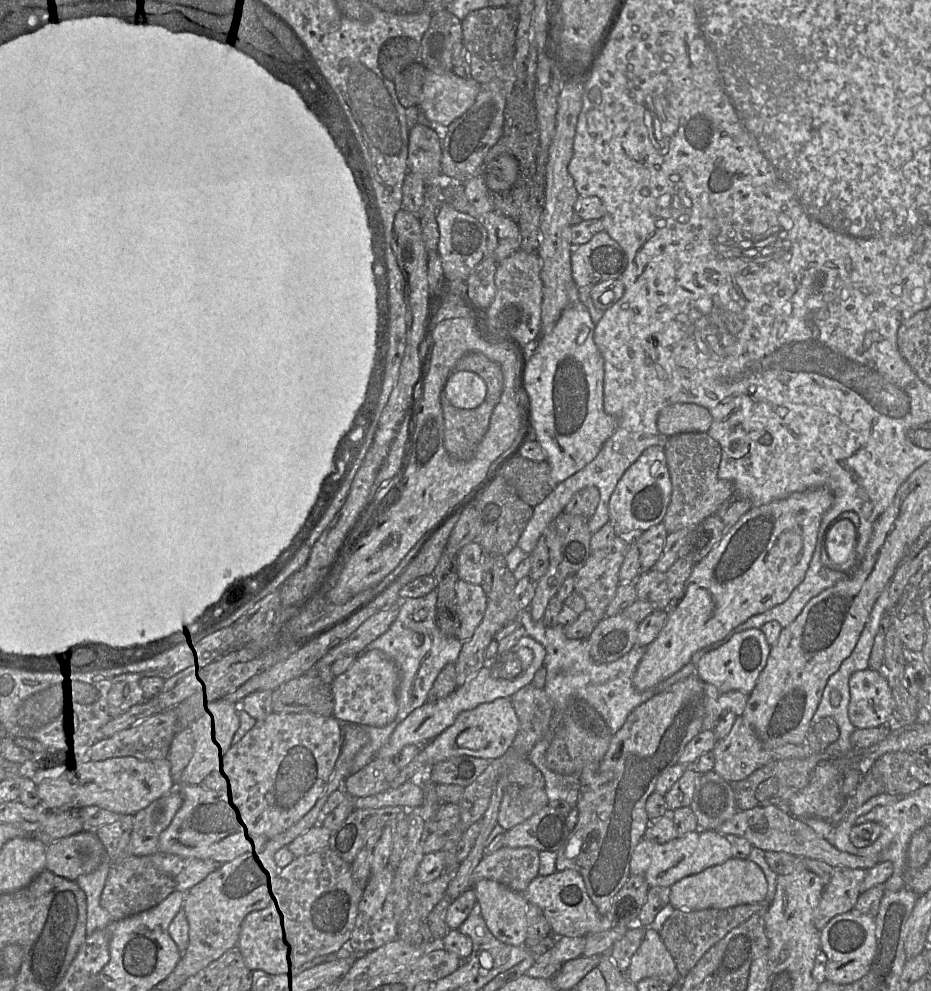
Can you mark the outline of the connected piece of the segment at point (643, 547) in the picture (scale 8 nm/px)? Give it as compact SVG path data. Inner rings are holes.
M661 522L643 533L636 535L634 541L631 541L639 549L642 570L654 568L663 552L668 533L665 525Z

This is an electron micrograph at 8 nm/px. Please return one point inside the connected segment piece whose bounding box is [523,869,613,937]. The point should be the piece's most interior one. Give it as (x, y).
(562, 896)

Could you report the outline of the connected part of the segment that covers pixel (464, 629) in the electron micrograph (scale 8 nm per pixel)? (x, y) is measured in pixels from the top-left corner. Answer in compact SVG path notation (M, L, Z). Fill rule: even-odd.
M460 578L456 582L455 589L460 619L456 638L467 641L471 639L485 615L487 596L482 585L468 583Z

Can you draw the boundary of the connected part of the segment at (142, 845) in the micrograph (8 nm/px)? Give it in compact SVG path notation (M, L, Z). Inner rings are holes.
M173 791L136 813L133 816L128 852L136 856L158 853L160 834L170 825L182 801L181 794Z

